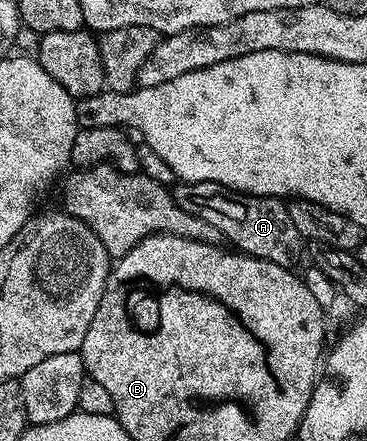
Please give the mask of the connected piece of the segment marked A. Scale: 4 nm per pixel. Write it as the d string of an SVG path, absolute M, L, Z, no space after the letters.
M178 182L173 185L172 191L174 204L188 210L188 214L196 214L196 218L204 218L204 222L216 226L216 230L220 230L227 241L231 240L229 243L237 251L268 262L276 262L289 269L293 269L294 263L301 258L304 241L300 230L296 230L296 225L292 223L292 218L288 215L285 199L277 196L249 196L246 192L235 192L233 188L226 188L216 182Z

